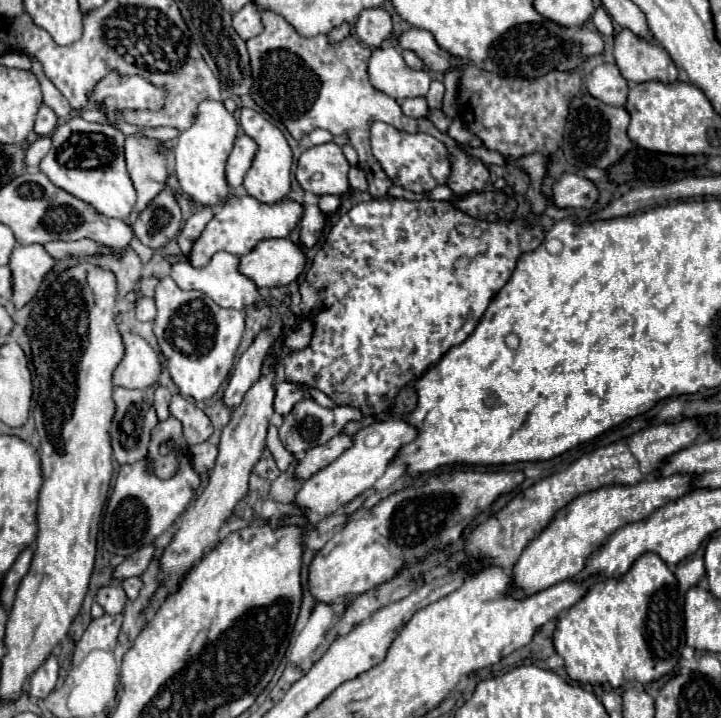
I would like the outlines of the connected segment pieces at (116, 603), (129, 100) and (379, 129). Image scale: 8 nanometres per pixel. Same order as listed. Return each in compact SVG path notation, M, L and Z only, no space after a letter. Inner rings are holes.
M111 584L111 586L101 588L95 600L103 606L103 610L107 614L121 614L123 608L125 608L125 602L127 602L127 594L121 586Z
M115 72L107 74L95 88L93 100L109 114L121 112L125 108L161 108L163 88L147 84L141 76L119 76Z
M373 122L369 132L371 132L373 156L379 160L381 168L395 186L401 186L411 192L429 192L447 182L451 174L451 160L441 140L423 132L417 134L401 132L385 122Z

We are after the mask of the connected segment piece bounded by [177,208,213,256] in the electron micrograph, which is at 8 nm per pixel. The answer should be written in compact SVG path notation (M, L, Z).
M203 208L203 210L197 210L197 212L185 222L181 234L177 236L177 244L181 246L183 256L189 256L189 254L191 254L193 242L201 236L201 232L205 230L205 226L207 226L207 222L211 220L211 216L213 216L211 208Z

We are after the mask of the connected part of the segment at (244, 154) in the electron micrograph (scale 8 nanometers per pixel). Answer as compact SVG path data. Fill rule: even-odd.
M241 134L237 140L235 140L235 146L227 158L227 166L225 166L225 178L227 178L227 184L231 188L237 188L243 184L243 178L247 174L247 170L251 168L251 160L255 156L255 142Z

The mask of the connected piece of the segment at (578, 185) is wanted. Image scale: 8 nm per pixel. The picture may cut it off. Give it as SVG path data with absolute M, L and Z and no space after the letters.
M563 174L553 184L553 204L559 208L593 208L599 198L595 184L577 174Z

